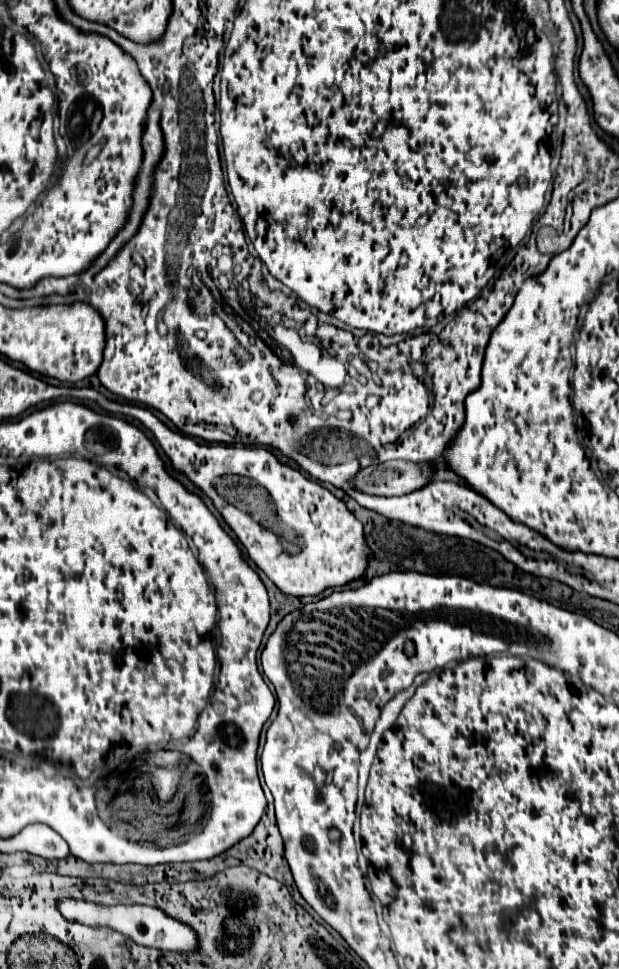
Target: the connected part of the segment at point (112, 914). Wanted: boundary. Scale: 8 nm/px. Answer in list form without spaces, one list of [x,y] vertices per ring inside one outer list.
[[[63,899],[59,903],[59,911],[67,917],[67,919],[75,919],[79,923],[87,923],[91,927],[103,925],[103,927],[111,927],[127,937],[131,937],[135,943],[139,945],[147,945],[147,947],[155,947],[155,949],[169,949],[169,951],[179,951],[179,953],[187,953],[197,949],[197,935],[191,927],[167,917],[161,909],[157,907],[147,907],[147,905],[115,905],[115,907],[105,907],[105,905],[97,905],[97,903],[87,903],[87,901],[75,901],[75,899]]]

